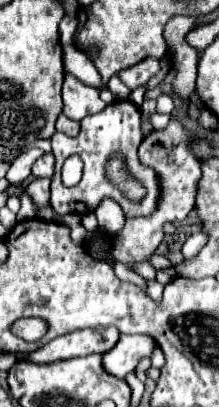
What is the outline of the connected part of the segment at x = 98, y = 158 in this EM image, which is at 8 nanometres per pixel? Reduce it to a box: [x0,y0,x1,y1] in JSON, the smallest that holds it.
[50,102,158,216]

